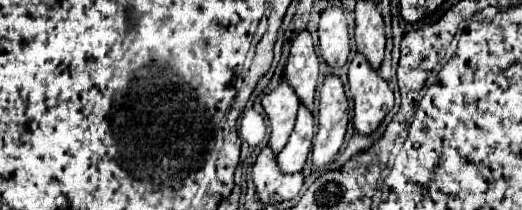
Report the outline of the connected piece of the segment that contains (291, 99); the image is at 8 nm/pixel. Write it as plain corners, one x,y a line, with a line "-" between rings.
283,80
269,96
263,96
263,110
271,128
269,148
273,150
273,154
279,154
289,140
289,134
295,126
297,106
299,100
295,98
295,92

